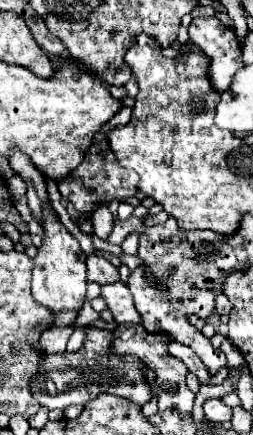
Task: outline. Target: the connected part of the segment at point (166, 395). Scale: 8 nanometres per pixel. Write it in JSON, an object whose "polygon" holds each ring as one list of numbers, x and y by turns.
{"polygon":[[120,324,116,328,116,340,112,346,112,352,116,354,132,354,138,356,146,362,148,368,154,370,156,378,158,378,158,386,156,386,156,396,158,396,158,412,164,412,168,408,174,408,178,412,186,412,192,414,194,408,194,392,186,386,186,364,178,358,174,358,172,354,168,354,166,350,166,342,170,342,170,338,166,336,158,336,158,334,148,334,144,330,144,326,140,324]]}

